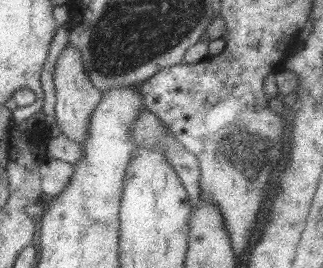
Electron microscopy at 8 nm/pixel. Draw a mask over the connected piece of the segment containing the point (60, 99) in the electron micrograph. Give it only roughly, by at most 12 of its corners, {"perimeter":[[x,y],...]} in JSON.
{"perimeter":[[81,52],[56,60],[54,109],[61,132],[83,144],[103,93]]}

